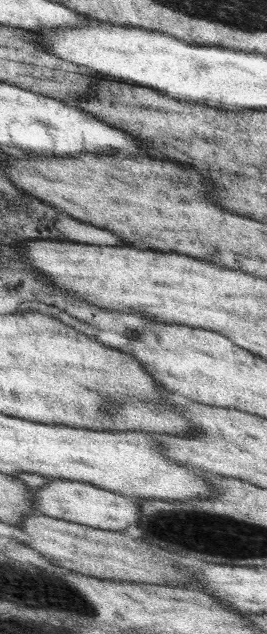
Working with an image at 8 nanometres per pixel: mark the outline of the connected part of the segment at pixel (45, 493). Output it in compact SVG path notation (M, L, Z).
M54 479L44 485L40 490L33 491L33 509L37 513L56 519L76 522L88 527L103 530L125 530L135 526L141 518L139 502L127 495L111 490L104 490L87 482Z

